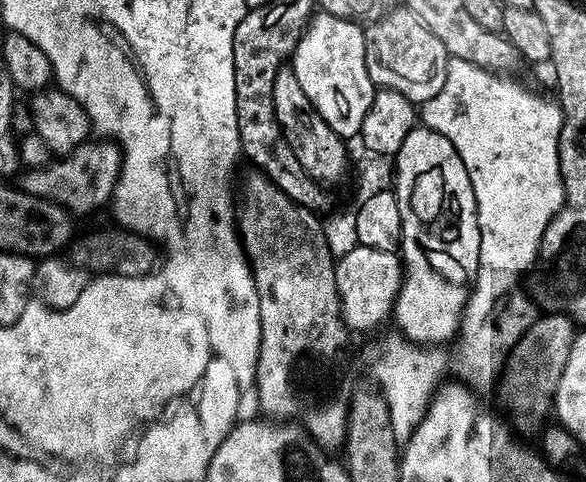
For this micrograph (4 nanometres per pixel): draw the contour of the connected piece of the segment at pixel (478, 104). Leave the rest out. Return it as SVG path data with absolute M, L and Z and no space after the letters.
M450 58L447 65L447 81L443 81L443 89L439 89L439 93L435 93L431 101L420 104L419 107L420 122L435 129L435 133L443 133L443 137L447 137L447 141L455 145L455 153L459 153L459 158L463 160L463 165L467 169L467 177L471 177L471 189L475 189L477 224L481 240L477 280L470 290L469 300L465 302L461 325L447 349L441 345L410 343L404 335L392 333L393 335L385 335L382 339L375 340L365 355L366 361L369 362L369 371L373 374L372 382L387 403L391 429L398 441L411 437L411 433L424 417L425 410L429 408L429 402L433 400L437 388L448 376L445 375L448 371L453 374L450 376L454 380L464 383L477 393L487 390L492 383L494 386L514 345L521 340L523 333L527 333L535 318L533 300L517 286L520 283L522 286L523 276L537 262L541 238L547 225L565 206L565 186L563 177L557 169L557 144L562 113L557 101L552 98L544 99L543 96L528 91L523 84L509 78L513 77L505 73L488 71L479 65L471 65L471 61Z

